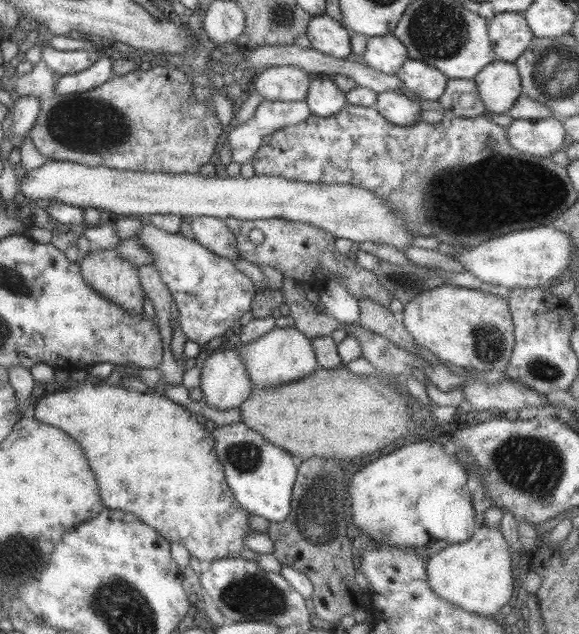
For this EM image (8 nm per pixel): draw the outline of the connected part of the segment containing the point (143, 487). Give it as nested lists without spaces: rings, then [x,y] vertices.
[[[78,385],[64,389],[64,391],[50,390],[43,394],[38,401],[34,402],[32,419],[54,428],[62,430],[64,434],[70,435],[74,441],[78,441],[80,449],[84,451],[84,457],[88,459],[88,467],[96,480],[98,495],[102,504],[108,509],[117,509],[123,512],[133,513],[140,521],[146,525],[153,527],[164,539],[170,543],[181,543],[188,551],[190,557],[197,559],[203,565],[216,561],[216,559],[224,559],[225,557],[238,557],[242,549],[246,549],[242,544],[242,538],[252,529],[247,524],[248,511],[242,509],[236,501],[232,492],[228,489],[221,463],[218,461],[214,451],[214,440],[204,425],[200,425],[197,416],[188,412],[185,408],[172,402],[164,395],[158,392],[138,392],[127,391],[122,387],[114,387],[114,385]]]

